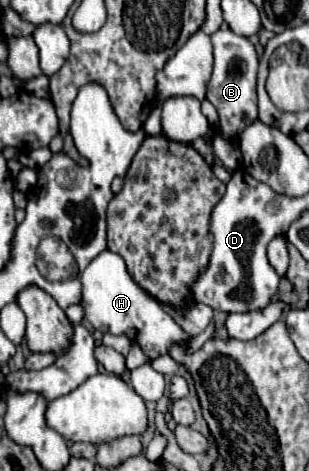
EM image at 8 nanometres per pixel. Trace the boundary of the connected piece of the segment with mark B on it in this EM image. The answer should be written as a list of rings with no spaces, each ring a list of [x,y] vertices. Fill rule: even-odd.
[[[218,29],[210,35],[214,47],[214,71],[208,83],[206,99],[218,109],[222,135],[230,141],[236,141],[242,129],[258,119],[256,107],[256,71],[258,71],[258,55],[254,45],[230,29]]]

